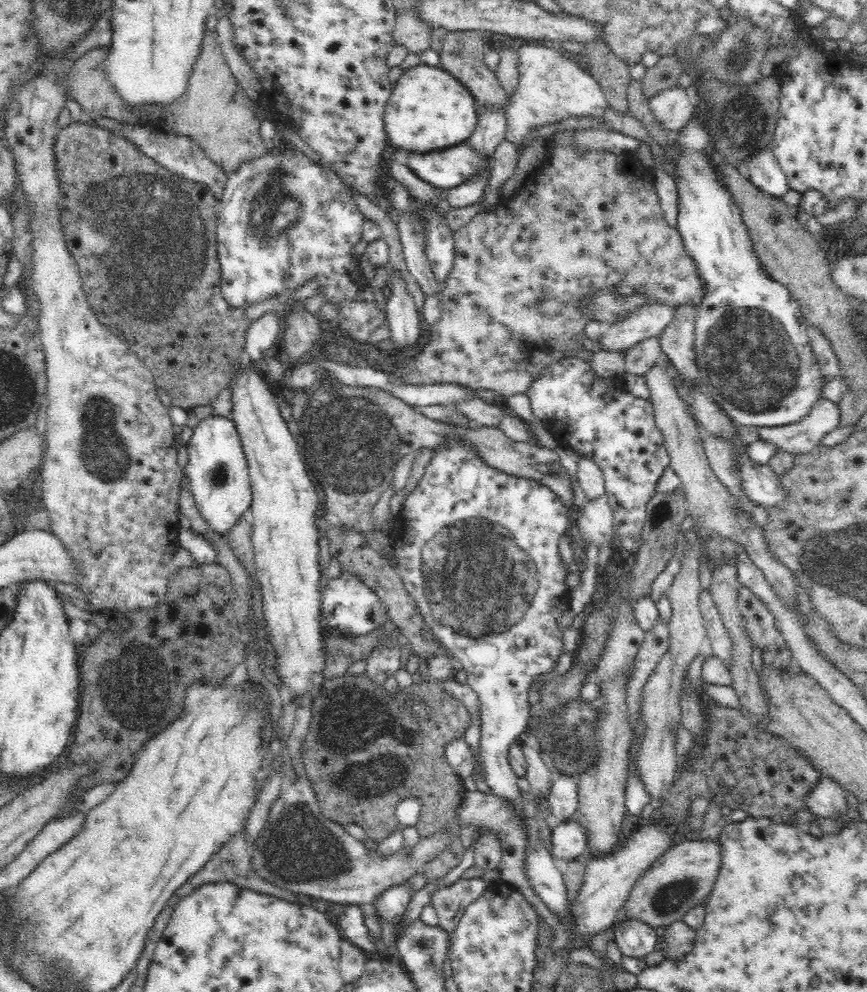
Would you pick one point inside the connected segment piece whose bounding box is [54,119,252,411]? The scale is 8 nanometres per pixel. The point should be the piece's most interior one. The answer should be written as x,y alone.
172,312

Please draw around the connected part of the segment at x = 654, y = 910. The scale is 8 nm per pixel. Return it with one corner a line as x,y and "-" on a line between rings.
684,839
671,847
646,870
633,887
629,900
620,908
615,922
638,919
656,928
667,927
671,922
682,919
691,908
708,901
718,879
721,865
722,850
718,841

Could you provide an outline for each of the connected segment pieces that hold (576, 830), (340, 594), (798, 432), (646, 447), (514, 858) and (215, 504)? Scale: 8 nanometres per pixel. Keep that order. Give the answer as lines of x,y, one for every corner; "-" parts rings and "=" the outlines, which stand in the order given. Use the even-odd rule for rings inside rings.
574,820
558,824
551,836
551,855
558,859
572,861
588,852
587,829
=
342,570
337,578
328,578
328,583
321,592
321,614
325,622
333,629
333,634
344,637
357,637
380,629
389,622
389,617
374,590
368,588
359,576
=
822,398
800,422
784,426
757,427
759,438
775,444
792,455
812,452
820,440
840,426
840,408
836,403
=
565,357
552,367
546,368
528,388
527,397
531,410
538,421
545,424
558,445
571,447
580,456
592,459
602,471
605,481
605,496
613,510
615,533
624,550
636,555
641,545
641,534
645,525
647,504
658,493
658,480
669,467
669,456
664,444
662,431
655,423
653,405
650,399
634,397
627,391
624,376
614,379
596,377
590,367
590,360
=
476,789
474,792
467,791
465,793
462,804
460,804
460,808
457,811
457,818
459,819
459,827
461,829
469,826
476,829
475,833
492,832
497,834
499,840
501,840
502,861
499,866
501,879
510,883
530,902
532,907
536,909
536,913
538,913
539,921
544,921
544,923
552,927
554,931
554,942
552,942
552,944
555,944
558,948
562,948
562,951
565,951
565,945
570,939
570,929
568,929
559,917
546,906
546,903
534,893
533,888
529,884
529,879
525,874
525,859
527,858
528,845
527,826
525,826
523,818
517,814
515,806
512,805
508,799
500,797
500,795
495,795
492,792
480,792
=
211,416
200,421
194,428
191,439
186,445
188,452
188,463
184,469
184,476
188,478
189,490
200,515
206,519
212,531
225,536
235,525
238,517
242,516
245,510
248,510
252,500
252,490
250,490
250,476
247,468
247,460
244,449
235,427
234,421
224,418
224,416

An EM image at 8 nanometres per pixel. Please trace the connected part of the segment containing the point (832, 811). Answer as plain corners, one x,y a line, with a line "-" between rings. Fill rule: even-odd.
820,776
809,792
806,804
815,816
846,821
848,804
844,793
842,785
828,777

